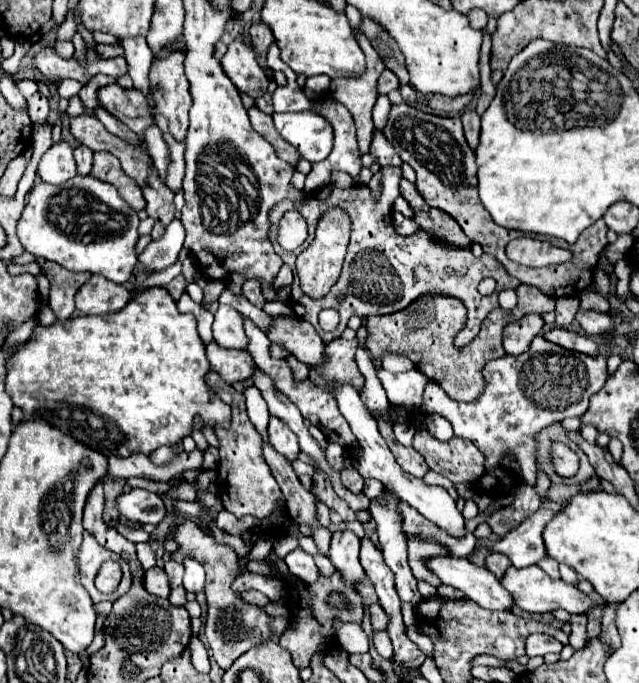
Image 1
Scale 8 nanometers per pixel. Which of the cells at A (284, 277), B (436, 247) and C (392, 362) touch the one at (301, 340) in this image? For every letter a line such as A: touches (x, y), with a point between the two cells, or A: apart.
A: apart
B: touches (313, 327)
C: apart

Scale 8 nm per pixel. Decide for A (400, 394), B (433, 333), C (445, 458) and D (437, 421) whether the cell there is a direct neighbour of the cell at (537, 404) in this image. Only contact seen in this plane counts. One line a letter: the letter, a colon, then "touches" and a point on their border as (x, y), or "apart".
A: touches (421, 398)
B: touches (482, 384)
C: touches (475, 445)
D: touches (446, 420)

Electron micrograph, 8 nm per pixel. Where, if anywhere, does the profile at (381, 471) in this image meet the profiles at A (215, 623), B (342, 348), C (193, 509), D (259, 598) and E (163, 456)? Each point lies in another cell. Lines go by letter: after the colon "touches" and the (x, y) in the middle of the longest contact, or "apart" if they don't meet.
A: apart
B: touches (343, 383)
C: apart
D: apart
E: apart

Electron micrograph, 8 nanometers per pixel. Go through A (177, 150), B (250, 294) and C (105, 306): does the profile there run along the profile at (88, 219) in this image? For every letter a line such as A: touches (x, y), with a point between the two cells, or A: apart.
A: apart
B: apart
C: touches (106, 279)

